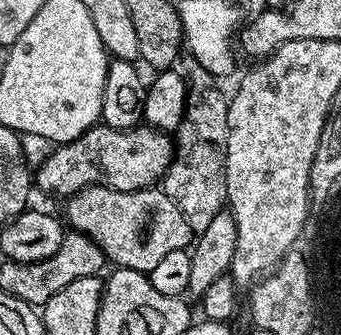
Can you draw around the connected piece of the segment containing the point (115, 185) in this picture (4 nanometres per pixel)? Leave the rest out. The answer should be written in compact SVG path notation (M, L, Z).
M99 123L84 131L84 135L72 139L67 145L51 150L43 159L38 173L36 169L36 185L46 193L59 193L59 198L65 199L89 185L103 185L116 191L136 191L157 186L174 158L174 139L167 130L155 129L145 123L132 129L113 129Z

